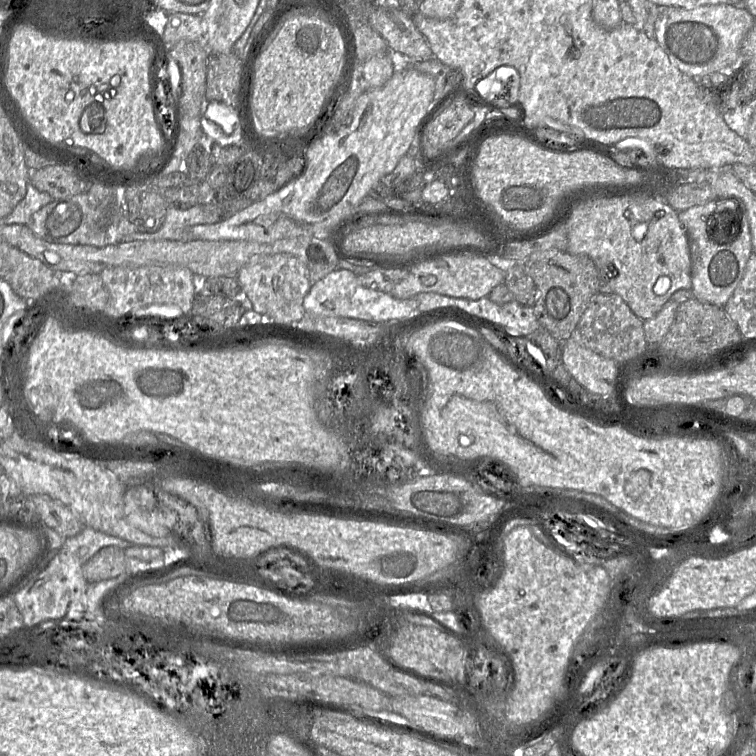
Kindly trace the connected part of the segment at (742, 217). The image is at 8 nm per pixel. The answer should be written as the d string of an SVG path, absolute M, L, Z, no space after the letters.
M718 198L678 212L678 217L688 238L694 297L724 307L743 278L747 261L754 253L744 205L736 199Z

